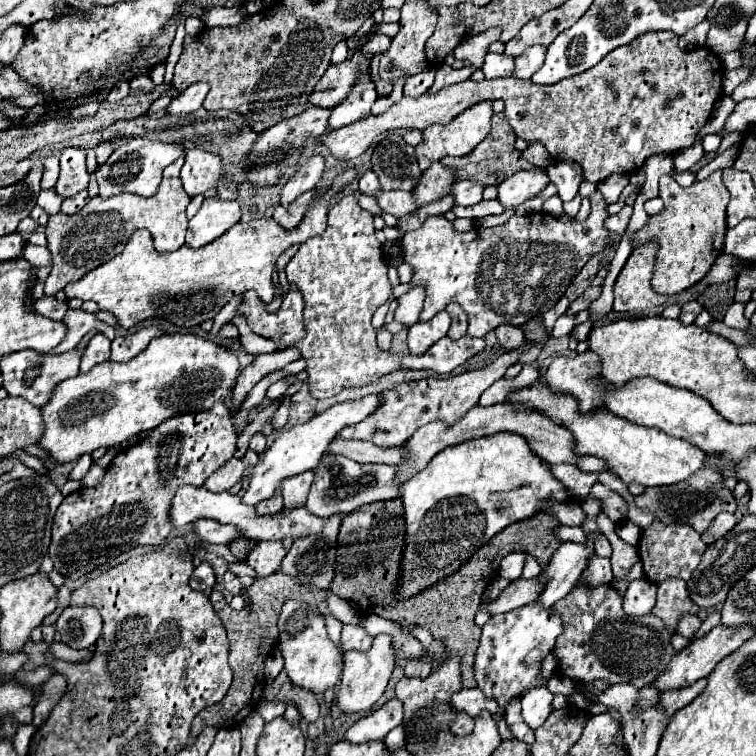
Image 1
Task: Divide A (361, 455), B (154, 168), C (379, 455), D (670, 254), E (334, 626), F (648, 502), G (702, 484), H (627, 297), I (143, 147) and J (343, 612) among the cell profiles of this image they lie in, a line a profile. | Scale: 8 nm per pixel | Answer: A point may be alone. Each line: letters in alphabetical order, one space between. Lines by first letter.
A C
B I
D
E
F G
H
J

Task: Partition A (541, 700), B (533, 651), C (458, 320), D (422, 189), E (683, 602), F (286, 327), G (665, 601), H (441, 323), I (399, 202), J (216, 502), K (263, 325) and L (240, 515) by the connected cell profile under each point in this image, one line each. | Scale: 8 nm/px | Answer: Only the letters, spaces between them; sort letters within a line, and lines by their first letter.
A
B
C
D
E G
F K
H
I
J L

